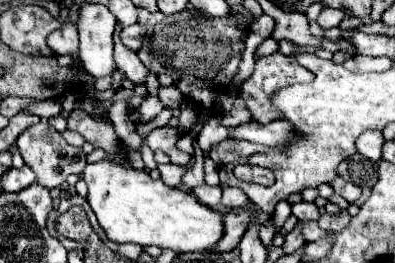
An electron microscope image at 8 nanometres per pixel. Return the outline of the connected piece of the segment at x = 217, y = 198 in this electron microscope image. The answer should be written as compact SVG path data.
M197 186L193 188L193 194L197 196L197 200L209 208L217 208L221 204L221 188L219 186Z

